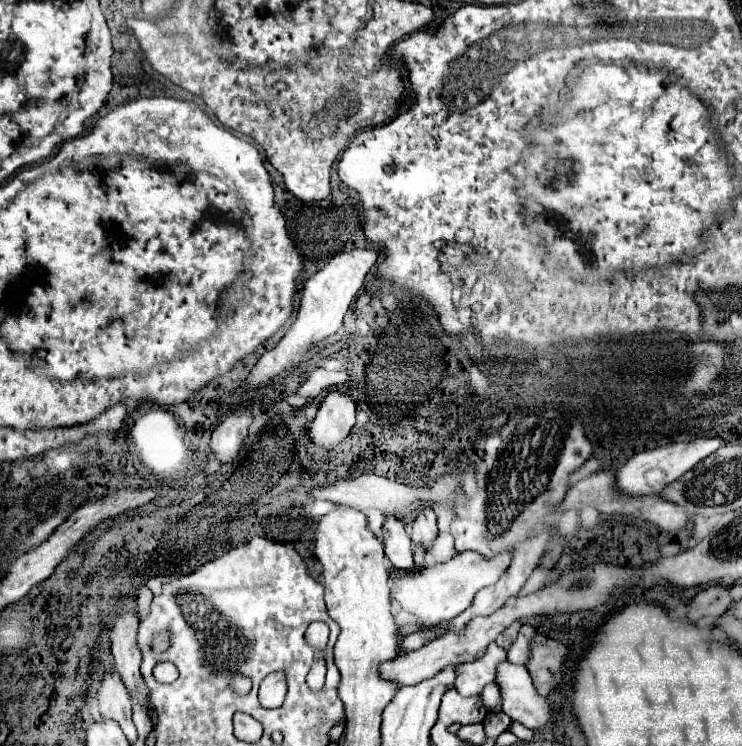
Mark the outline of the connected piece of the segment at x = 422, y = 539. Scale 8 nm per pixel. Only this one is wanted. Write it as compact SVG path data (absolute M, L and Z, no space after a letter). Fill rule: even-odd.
M427 503L423 505L421 513L413 519L411 527L409 527L413 545L423 545L429 547L433 543L433 539L437 537L437 515L433 513L433 505Z

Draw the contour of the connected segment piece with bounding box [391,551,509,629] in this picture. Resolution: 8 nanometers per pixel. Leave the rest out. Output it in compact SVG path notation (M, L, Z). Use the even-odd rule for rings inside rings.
M473 551L457 553L445 563L435 563L425 569L413 569L395 577L391 589L391 603L395 611L401 609L411 613L421 629L439 627L443 623L449 623L453 617L461 615L473 603L477 591L487 585L493 585L507 567L509 553L501 553L495 559L485 559Z

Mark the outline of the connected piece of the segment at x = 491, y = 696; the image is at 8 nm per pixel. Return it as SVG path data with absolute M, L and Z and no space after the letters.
M489 683L483 693L481 693L481 699L483 699L483 705L487 711L491 713L497 713L501 711L501 697L499 697L499 689L495 683Z

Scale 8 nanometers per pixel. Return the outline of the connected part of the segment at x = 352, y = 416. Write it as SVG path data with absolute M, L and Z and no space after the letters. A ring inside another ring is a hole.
M333 389L321 401L315 421L309 425L309 435L315 445L331 449L341 443L357 421L357 403L345 391Z

